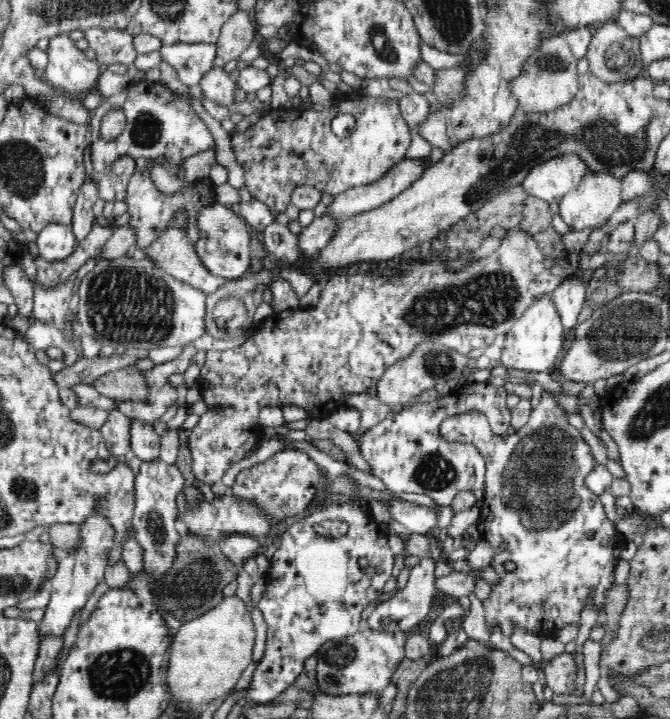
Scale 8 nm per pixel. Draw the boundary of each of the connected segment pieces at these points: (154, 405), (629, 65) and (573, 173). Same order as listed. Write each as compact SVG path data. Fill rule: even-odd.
M186 346L173 360L162 364L154 364L155 368L153 370L141 372L147 379L149 389L148 420L144 421L152 425L164 414L165 410L176 403L177 388L172 388L169 378L174 374L186 372L197 351L196 347Z
M615 20L608 23L598 25L598 30L594 34L591 43L588 46L588 53L585 56L589 62L589 70L594 76L601 78L608 83L631 81L640 76L645 76L642 73L642 58L640 58L640 40L638 37L629 36L626 30Z
M566 153L530 168L521 186L529 195L546 203L559 203L567 192L580 184L588 172L584 160L578 155Z

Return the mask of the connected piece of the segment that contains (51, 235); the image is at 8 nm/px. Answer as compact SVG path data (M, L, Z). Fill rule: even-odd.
M49 224L38 233L38 253L46 261L62 261L77 248L71 225Z

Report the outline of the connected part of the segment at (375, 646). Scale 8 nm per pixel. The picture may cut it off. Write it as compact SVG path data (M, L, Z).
M366 626L343 640L328 640L316 652L316 680L326 692L366 694L381 692L390 684L398 665L406 660L406 632L375 631Z

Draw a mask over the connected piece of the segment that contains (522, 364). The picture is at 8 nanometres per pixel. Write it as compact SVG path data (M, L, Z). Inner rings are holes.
M544 294L534 300L523 316L514 323L514 326L505 335L503 349L501 350L501 364L506 369L519 371L534 371L535 373L548 371L552 364L558 362L562 354L562 322L560 314L552 301L551 294Z

